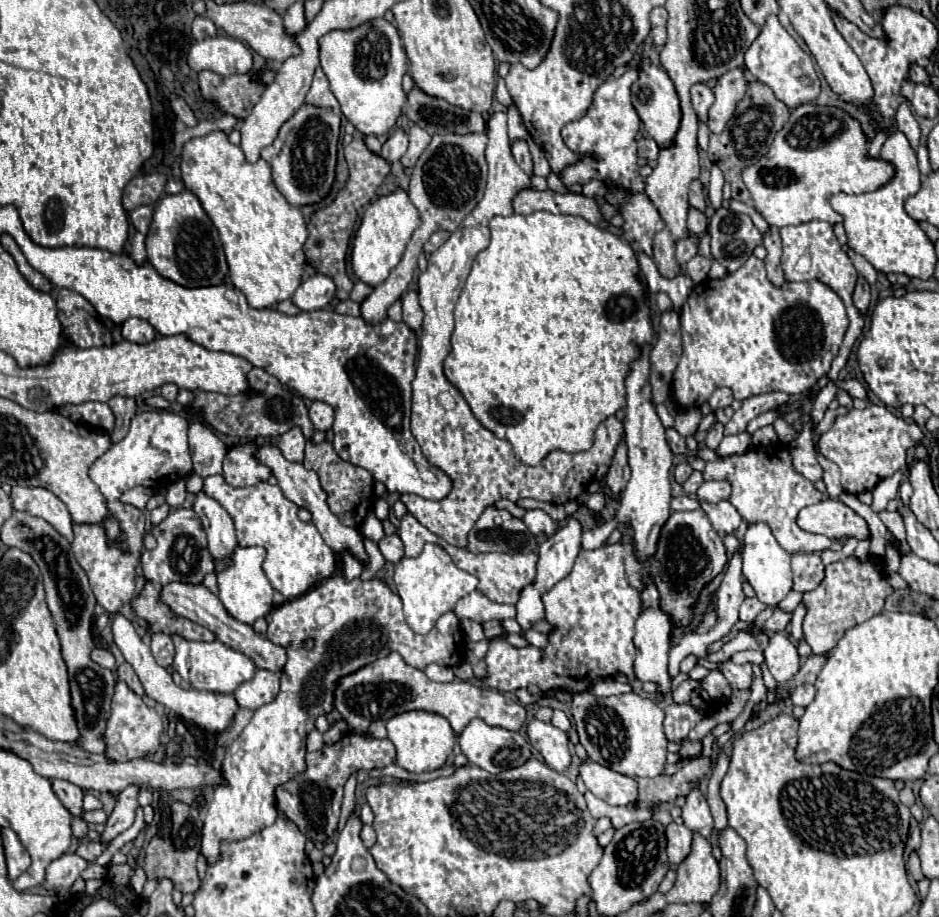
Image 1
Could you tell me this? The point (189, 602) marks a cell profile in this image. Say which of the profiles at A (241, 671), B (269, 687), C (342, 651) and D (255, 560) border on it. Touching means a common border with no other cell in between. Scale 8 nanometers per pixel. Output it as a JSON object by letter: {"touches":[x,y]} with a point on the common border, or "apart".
{"A":{"touches":[238,651]},"B":{"touches":[269,669]},"C":{"touches":[282,647]},"D":{"touches":[230,613]}}

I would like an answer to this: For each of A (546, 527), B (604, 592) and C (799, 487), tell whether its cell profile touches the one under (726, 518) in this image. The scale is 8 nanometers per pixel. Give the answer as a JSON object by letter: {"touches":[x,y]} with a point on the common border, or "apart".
{"A":"apart","B":{"touches":[710,524]},"C":{"touches":[736,510]}}

